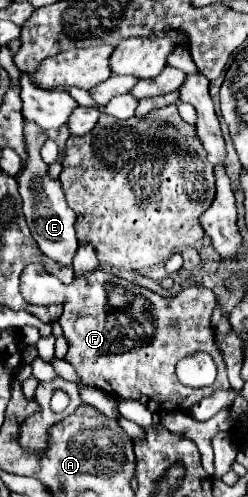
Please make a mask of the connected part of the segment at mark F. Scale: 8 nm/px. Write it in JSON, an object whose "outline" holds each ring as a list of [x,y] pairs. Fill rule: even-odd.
{"outline":[[[39,262],[29,264],[21,274],[21,294],[29,304],[49,306],[59,304],[59,301],[63,304],[59,324],[69,340],[65,360],[79,370],[85,384],[97,386],[113,396],[117,394],[121,398],[139,400],[151,412],[159,412],[161,408],[169,406],[173,410],[189,410],[189,406],[209,396],[213,390],[229,388],[223,356],[217,350],[215,334],[209,326],[209,318],[215,308],[215,294],[211,290],[191,286],[175,298],[163,298],[119,276],[105,274],[103,270],[97,270],[85,278],[75,278],[75,282],[67,288],[63,286],[65,284],[53,274],[47,274]],[[195,352],[209,354],[217,364],[215,386],[189,388],[177,380],[175,364]],[[163,388],[175,388],[179,398],[165,398]],[[157,394],[163,394],[163,398],[157,400]]]}

